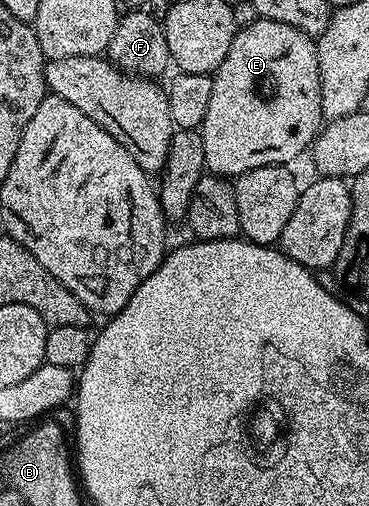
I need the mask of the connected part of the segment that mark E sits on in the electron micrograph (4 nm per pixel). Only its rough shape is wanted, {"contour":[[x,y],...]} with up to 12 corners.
{"contour":[[254,19],[212,73],[206,169],[288,165],[323,124],[317,41]]}

